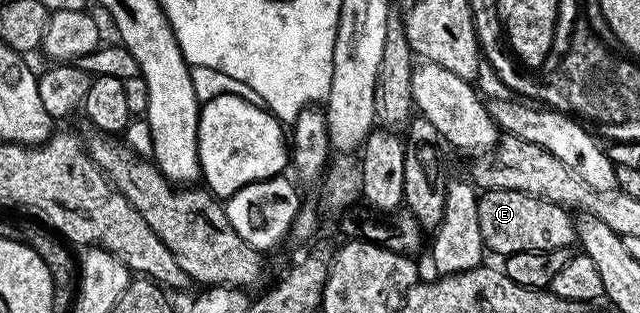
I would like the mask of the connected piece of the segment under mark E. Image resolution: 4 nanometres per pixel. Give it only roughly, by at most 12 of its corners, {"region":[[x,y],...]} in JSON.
{"region":[[514,190],[478,197],[485,249],[500,256],[577,242],[566,207]]}

